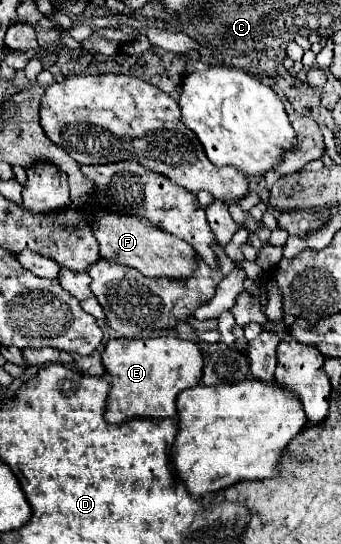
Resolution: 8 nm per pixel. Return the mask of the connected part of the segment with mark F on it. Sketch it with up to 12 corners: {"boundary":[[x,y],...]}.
{"boundary":[[95,211],[101,257],[189,279],[189,243],[145,219]]}

